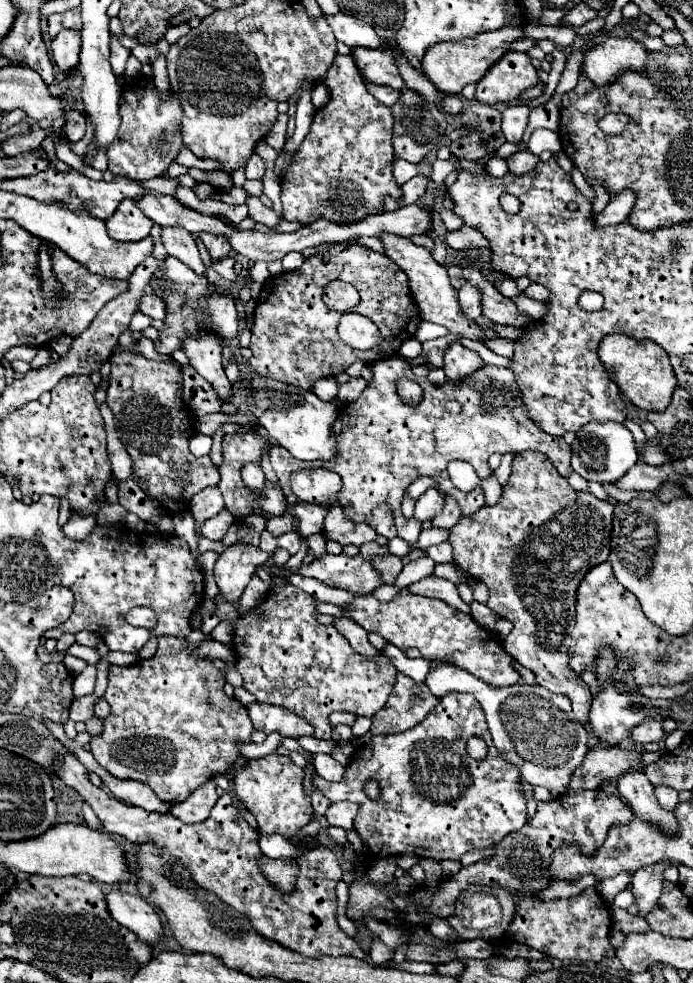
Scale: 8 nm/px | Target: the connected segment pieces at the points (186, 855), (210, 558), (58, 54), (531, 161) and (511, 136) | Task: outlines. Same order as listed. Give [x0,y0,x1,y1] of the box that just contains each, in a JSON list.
[[53,750,365,960],[197,552,217,574],[51,30,81,72],[507,150,539,176],[503,104,529,144]]

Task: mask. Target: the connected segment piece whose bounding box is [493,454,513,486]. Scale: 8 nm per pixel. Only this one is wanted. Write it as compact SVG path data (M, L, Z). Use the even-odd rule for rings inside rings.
M503 454L501 466L493 472L493 476L501 482L501 486L505 486L509 482L509 474L511 474L511 462L513 462L513 454Z

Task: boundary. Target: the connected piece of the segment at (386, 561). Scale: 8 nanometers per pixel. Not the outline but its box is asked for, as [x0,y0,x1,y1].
[371,556,403,582]

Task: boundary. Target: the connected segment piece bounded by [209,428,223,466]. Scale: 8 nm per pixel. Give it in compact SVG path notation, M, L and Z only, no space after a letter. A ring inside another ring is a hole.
M221 428L215 432L215 436L213 436L213 448L211 448L211 460L215 462L215 466L219 466L219 462L223 460L223 454L221 454L221 440L223 440L223 432L221 432Z

